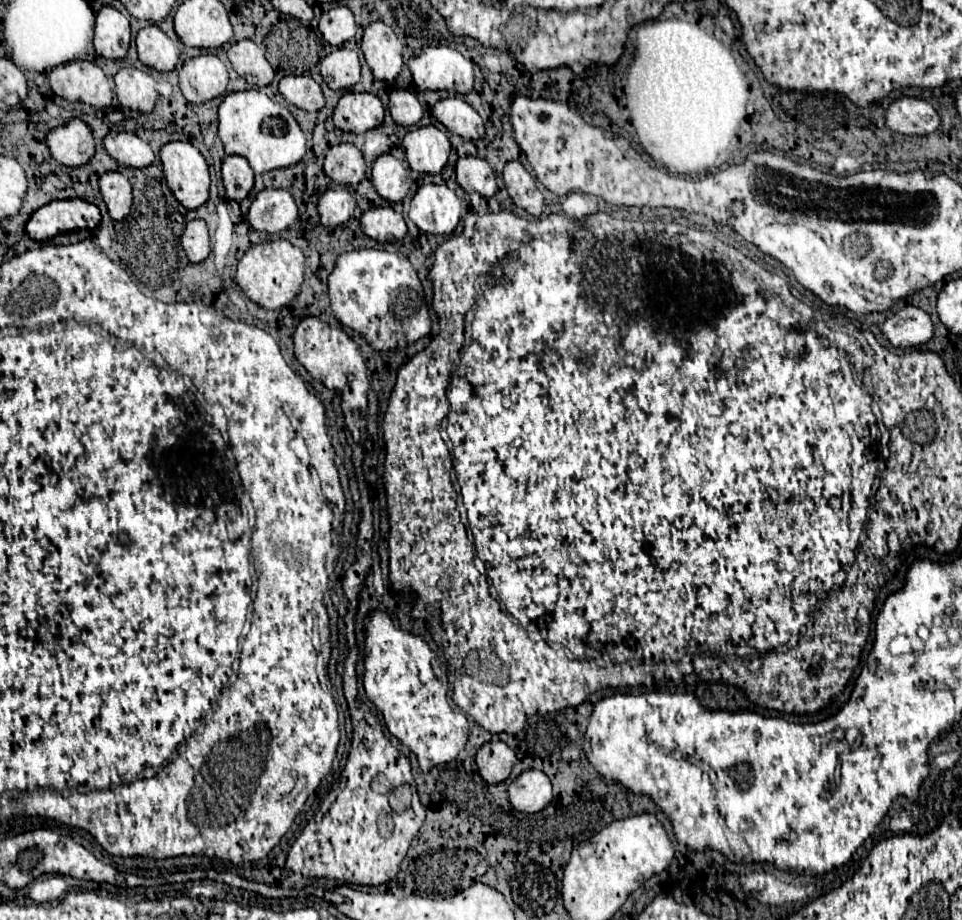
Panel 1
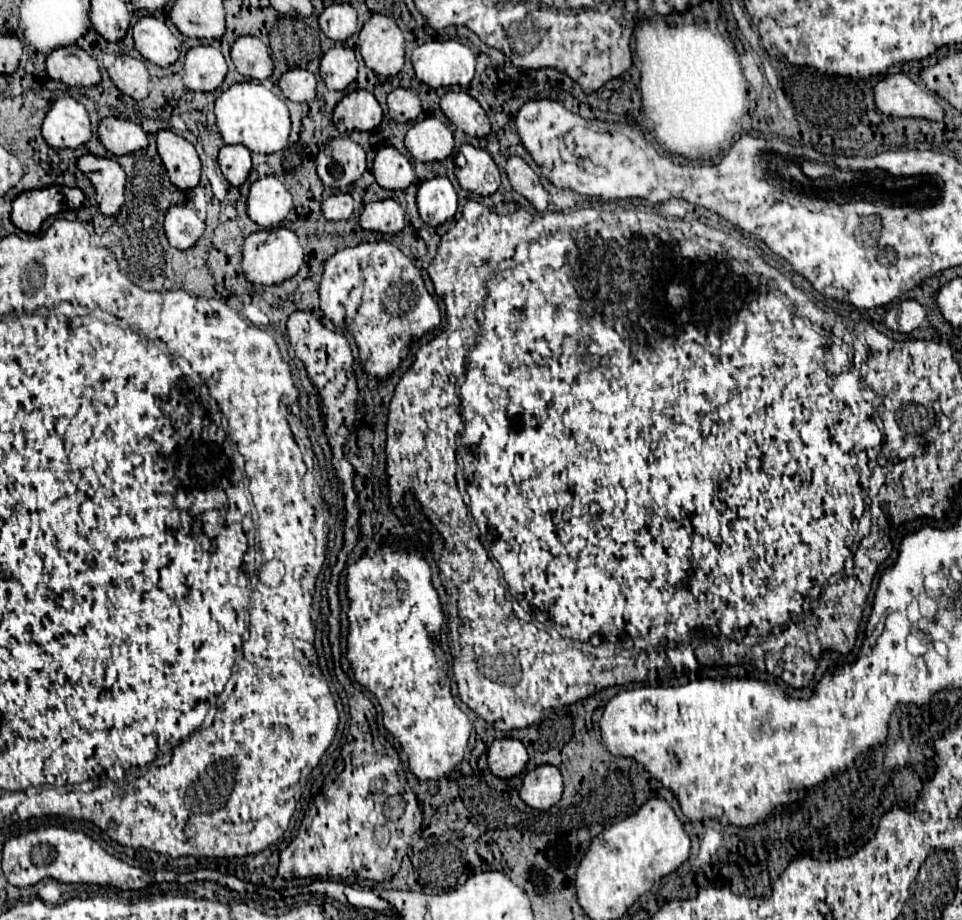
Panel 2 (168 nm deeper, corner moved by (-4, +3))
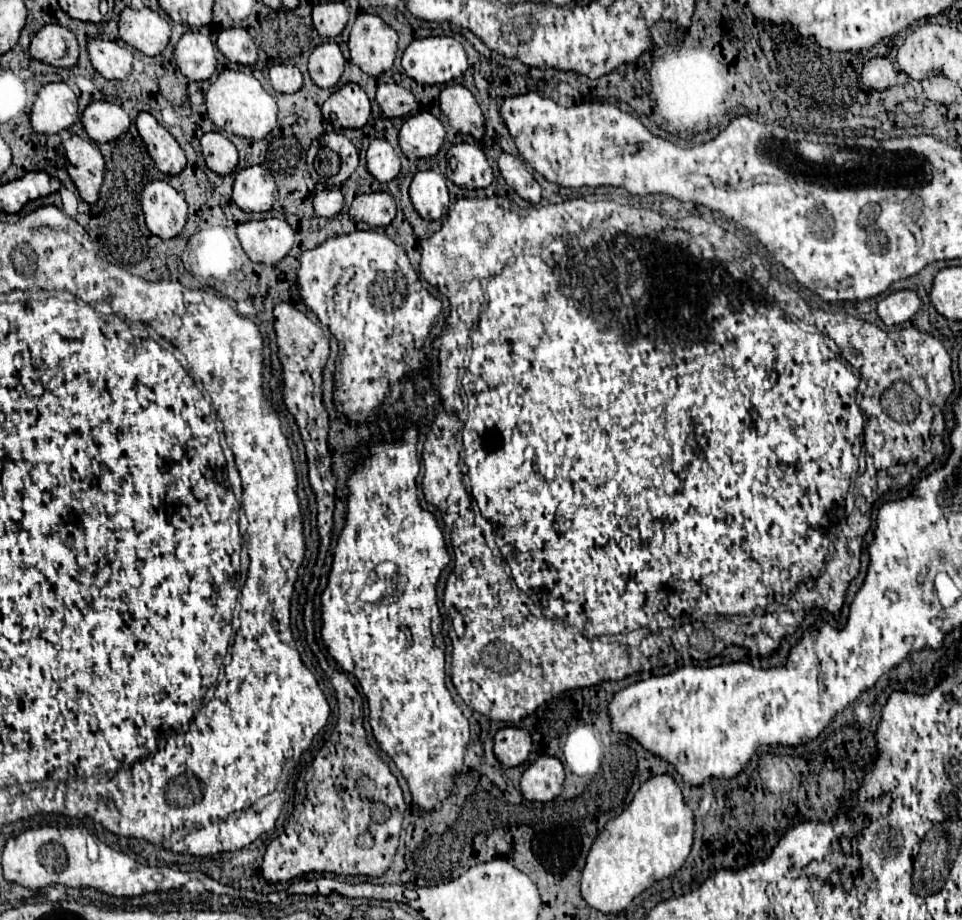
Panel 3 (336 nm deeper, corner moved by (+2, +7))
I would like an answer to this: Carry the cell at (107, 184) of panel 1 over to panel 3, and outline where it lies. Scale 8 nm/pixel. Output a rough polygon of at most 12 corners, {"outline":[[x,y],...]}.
{"outline":[[73,134],[59,150],[81,198],[99,200],[105,158],[97,144]]}

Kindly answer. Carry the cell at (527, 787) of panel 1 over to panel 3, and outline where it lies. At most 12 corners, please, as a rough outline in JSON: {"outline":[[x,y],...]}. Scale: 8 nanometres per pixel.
{"outline":[[541,756],[521,776],[525,800],[549,802],[563,788],[563,766]]}

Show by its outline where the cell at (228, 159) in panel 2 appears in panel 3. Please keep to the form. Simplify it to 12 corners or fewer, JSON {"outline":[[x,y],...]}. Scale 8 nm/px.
{"outline":[[219,132],[201,138],[207,168],[225,176],[239,162],[235,144]]}

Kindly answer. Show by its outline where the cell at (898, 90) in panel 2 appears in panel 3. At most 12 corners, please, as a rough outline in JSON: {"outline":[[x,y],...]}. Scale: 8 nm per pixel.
{"outline":[[887,58],[865,62],[861,82],[877,92],[897,84],[897,70]]}

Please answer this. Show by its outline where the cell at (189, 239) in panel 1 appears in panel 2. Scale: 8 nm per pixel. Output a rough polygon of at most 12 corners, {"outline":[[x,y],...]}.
{"outline":[[189,206],[165,212],[163,230],[171,246],[187,250],[205,232]]}

